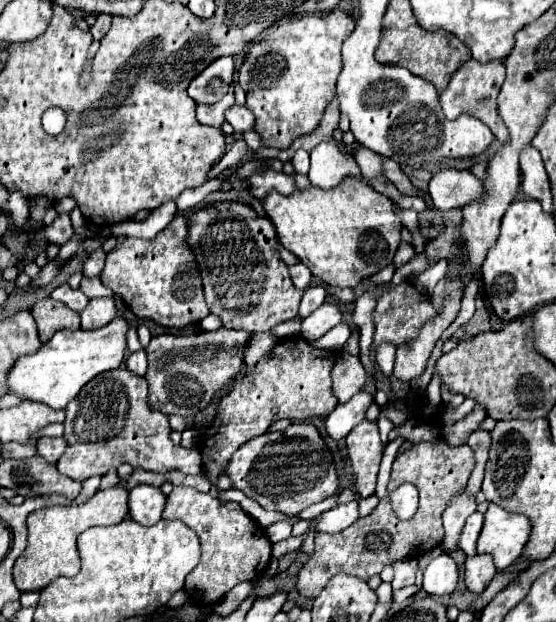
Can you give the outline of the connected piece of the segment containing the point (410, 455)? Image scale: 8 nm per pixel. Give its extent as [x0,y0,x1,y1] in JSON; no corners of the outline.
[297,441,473,597]

